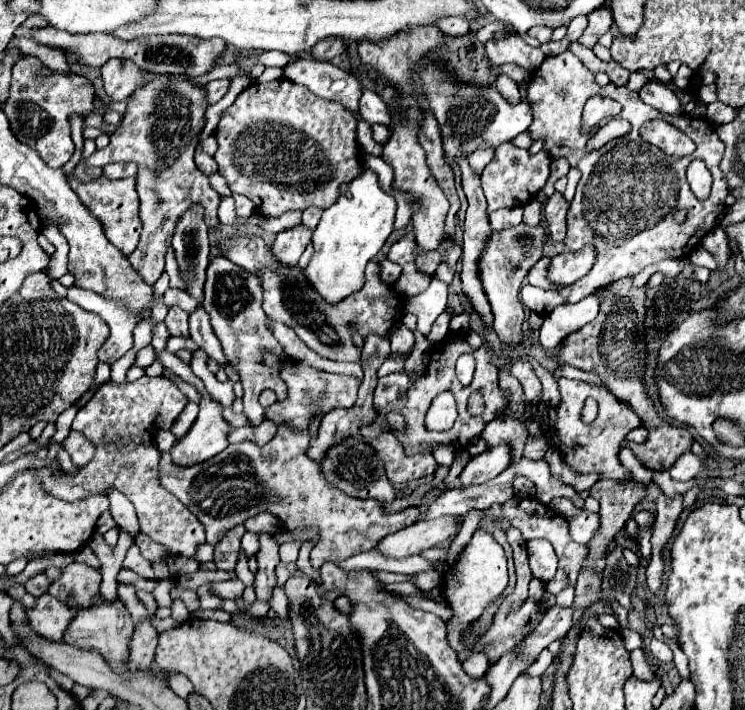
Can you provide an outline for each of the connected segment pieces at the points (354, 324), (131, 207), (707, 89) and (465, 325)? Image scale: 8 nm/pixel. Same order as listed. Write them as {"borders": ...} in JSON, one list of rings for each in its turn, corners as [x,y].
{"borders":[[[[241,236],[231,238],[223,244],[225,256],[235,262],[237,266],[245,268],[247,272],[253,272],[261,276],[263,288],[265,288],[265,314],[271,320],[283,322],[289,328],[295,330],[295,334],[319,356],[339,362],[357,362],[361,358],[361,348],[353,344],[353,330],[359,332],[363,340],[367,340],[369,334],[377,334],[381,338],[389,338],[389,330],[401,320],[403,316],[403,298],[399,292],[385,284],[381,278],[381,266],[377,260],[371,260],[365,270],[365,286],[357,296],[349,296],[349,300],[343,300],[341,304],[329,306],[323,304],[323,300],[313,292],[313,288],[307,286],[307,280],[303,276],[303,270],[297,268],[281,268],[277,260],[273,260],[273,254],[269,252],[267,244],[259,236]]],[[[69,176],[69,186],[78,195],[81,202],[101,222],[107,240],[117,246],[123,256],[129,256],[139,242],[141,236],[141,220],[139,220],[139,198],[135,190],[135,178],[125,180],[109,180],[105,176],[91,182],[79,182],[75,176]]],[[[707,84],[707,86],[701,86],[701,88],[697,90],[697,100],[701,100],[703,104],[715,102],[715,100],[717,100],[717,90],[715,90],[715,84]]],[[[459,314],[451,320],[451,328],[455,334],[467,334],[469,330],[469,314]]]]}

